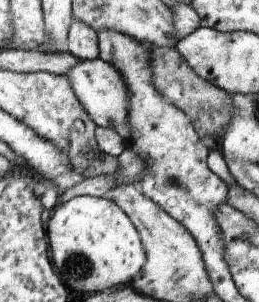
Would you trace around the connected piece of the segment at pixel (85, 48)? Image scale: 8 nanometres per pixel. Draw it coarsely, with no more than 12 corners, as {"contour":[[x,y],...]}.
{"contour":[[74,19],[69,51],[80,60],[99,56],[97,32]]}

